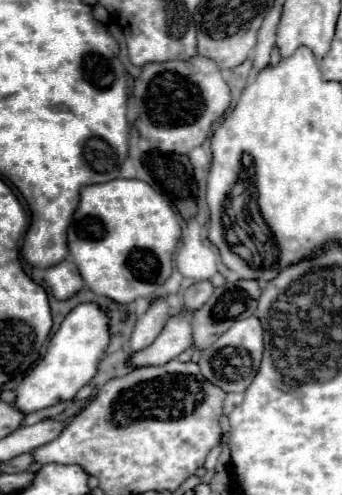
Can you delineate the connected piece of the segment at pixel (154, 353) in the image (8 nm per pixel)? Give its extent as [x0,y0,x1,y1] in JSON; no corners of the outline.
[130,311,194,367]

